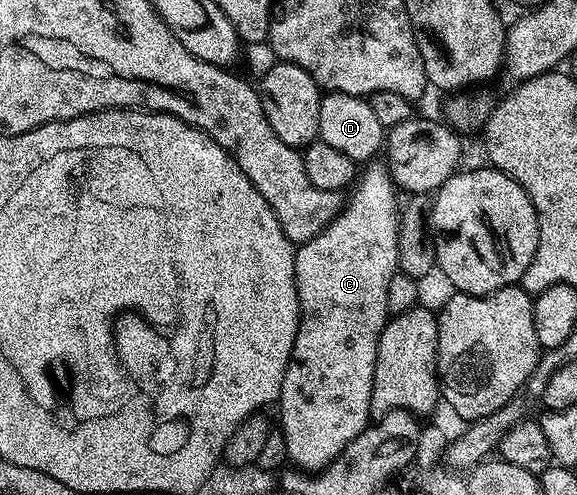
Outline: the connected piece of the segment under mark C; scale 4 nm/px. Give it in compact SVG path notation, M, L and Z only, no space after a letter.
M365 193L365 197L369 197L369 201L361 201L357 209L338 212L322 233L304 242L295 253L301 322L295 335L293 359L283 375L279 429L287 439L289 461L306 471L320 471L331 464L347 443L371 424L369 408L375 379L377 336L391 316L387 307L387 287L398 272L393 245L385 245L385 237L393 237L393 217L397 213L385 213L385 209L389 209L389 197L381 197L381 201L373 201L377 193Z

